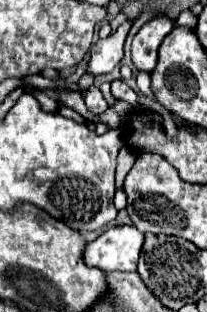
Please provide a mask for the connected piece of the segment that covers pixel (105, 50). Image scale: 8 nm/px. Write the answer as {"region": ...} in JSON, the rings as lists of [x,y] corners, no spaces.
{"region":[[[133,18],[125,20],[117,28],[117,32],[113,32],[111,36],[107,36],[107,38],[103,38],[97,44],[91,46],[91,60],[89,60],[87,72],[93,72],[95,76],[97,74],[107,74],[121,62],[123,44],[125,44],[125,38],[131,30],[131,24],[133,24]]]}

